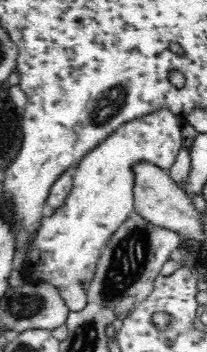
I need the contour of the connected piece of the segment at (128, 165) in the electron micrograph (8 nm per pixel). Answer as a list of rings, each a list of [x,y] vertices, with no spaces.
[[[160,107],[126,122],[89,151],[75,167],[73,186],[66,203],[55,211],[56,214],[44,217],[24,257],[23,270],[27,279],[58,288],[71,312],[84,309],[88,300],[82,283],[95,276],[106,239],[133,213],[133,167],[140,162],[150,162],[168,172],[182,149],[184,122],[184,116]]]

